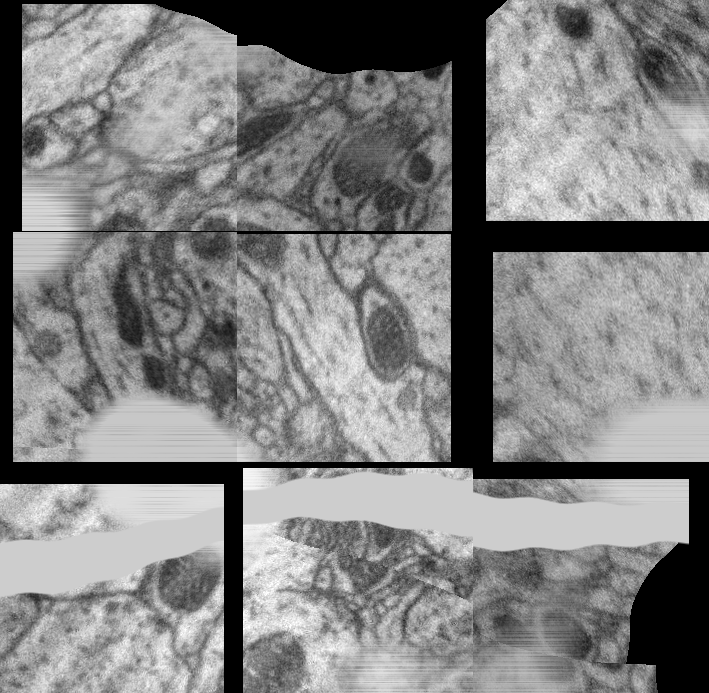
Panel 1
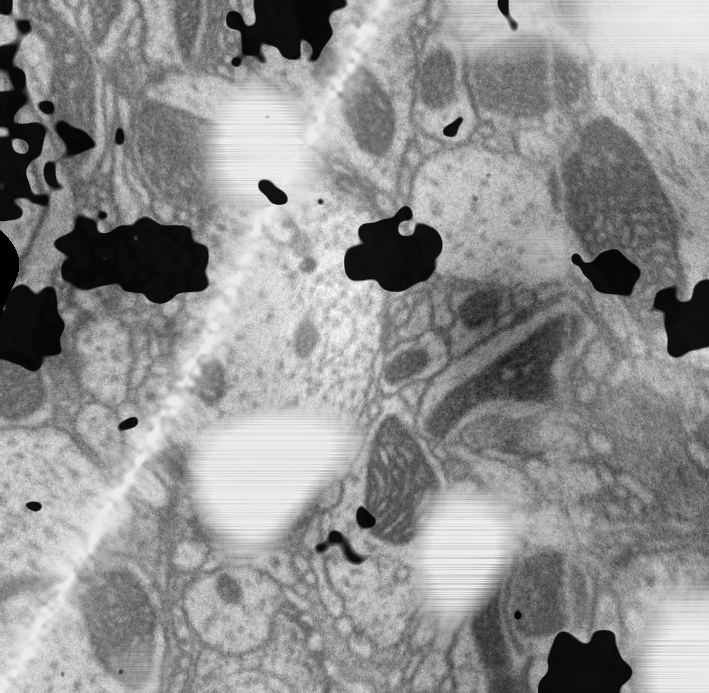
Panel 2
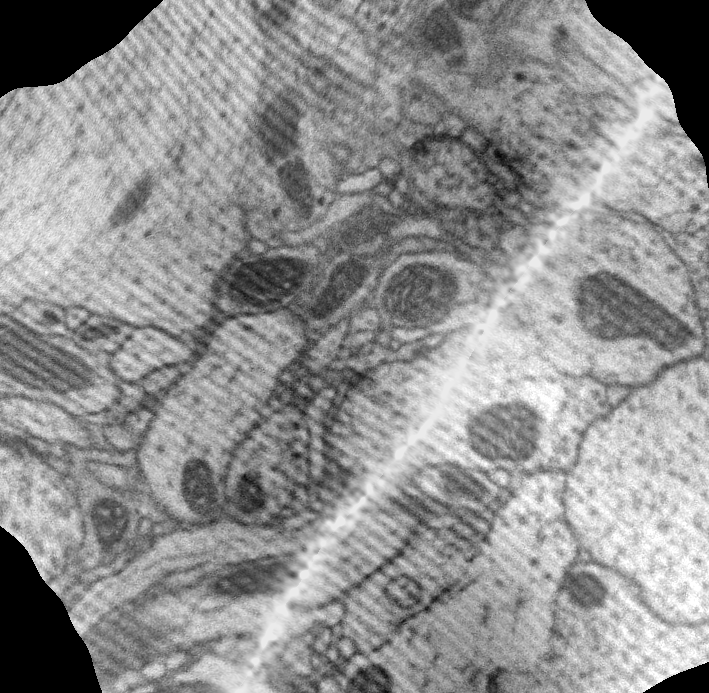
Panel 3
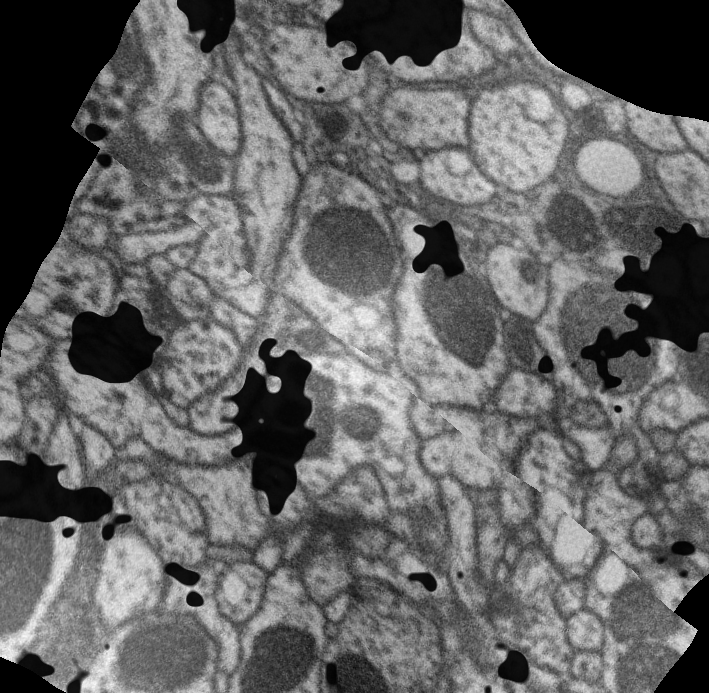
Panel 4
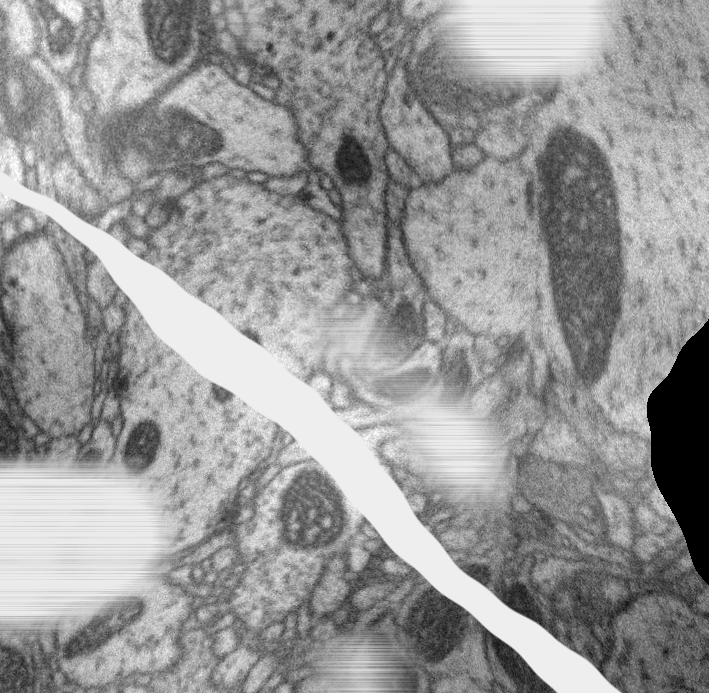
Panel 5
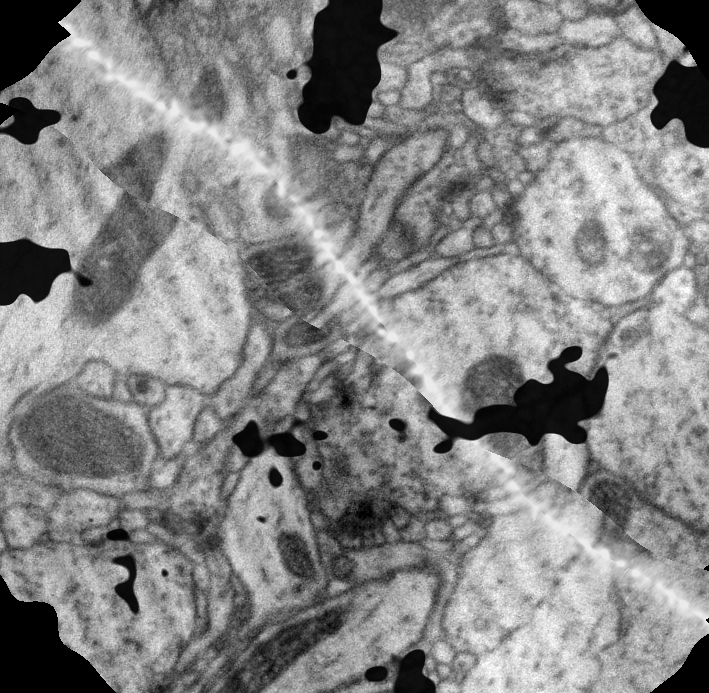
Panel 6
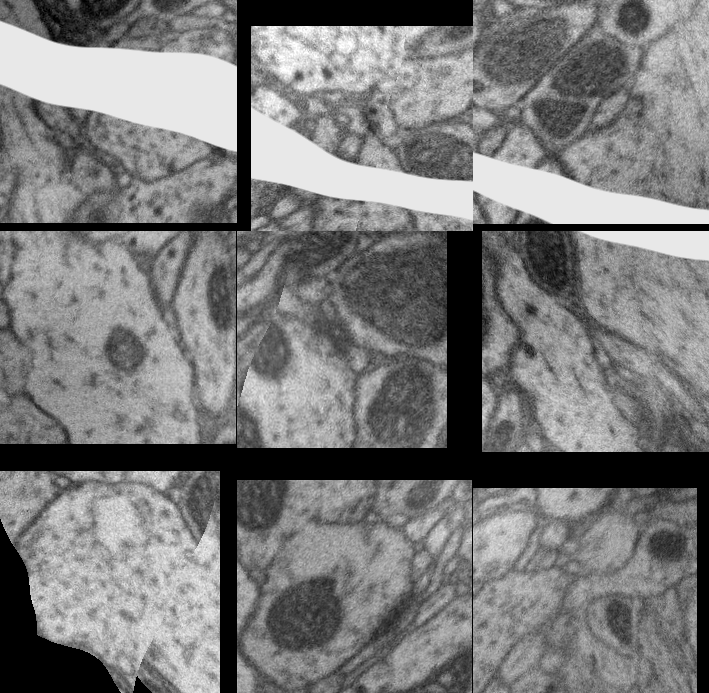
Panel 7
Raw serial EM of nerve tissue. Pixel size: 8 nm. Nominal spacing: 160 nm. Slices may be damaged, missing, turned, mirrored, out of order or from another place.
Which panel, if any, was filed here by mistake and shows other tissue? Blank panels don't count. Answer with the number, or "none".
4

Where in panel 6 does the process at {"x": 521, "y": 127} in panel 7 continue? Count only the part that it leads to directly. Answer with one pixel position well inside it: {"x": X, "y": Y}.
{"x": 172, "y": 422}

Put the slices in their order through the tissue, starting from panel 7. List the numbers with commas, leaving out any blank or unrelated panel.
7, 1, 3, 6, 5, 2

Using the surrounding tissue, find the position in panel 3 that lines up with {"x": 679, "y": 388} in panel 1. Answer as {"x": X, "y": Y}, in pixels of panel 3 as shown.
{"x": 151, "y": 65}

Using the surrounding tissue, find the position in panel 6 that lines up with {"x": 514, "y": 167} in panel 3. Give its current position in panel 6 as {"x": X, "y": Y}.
{"x": 460, "y": 96}

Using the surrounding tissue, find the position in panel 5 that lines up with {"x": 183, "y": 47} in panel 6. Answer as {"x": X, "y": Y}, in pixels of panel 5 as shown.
{"x": 598, "y": 459}

